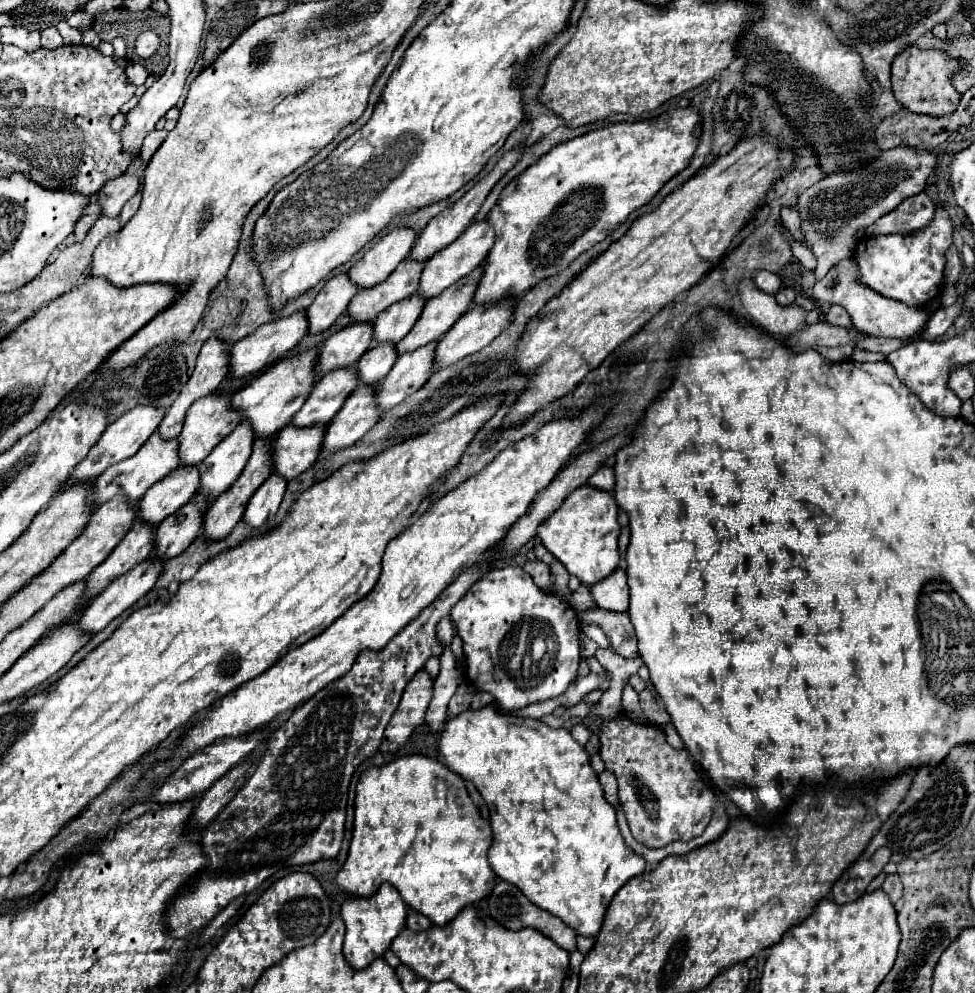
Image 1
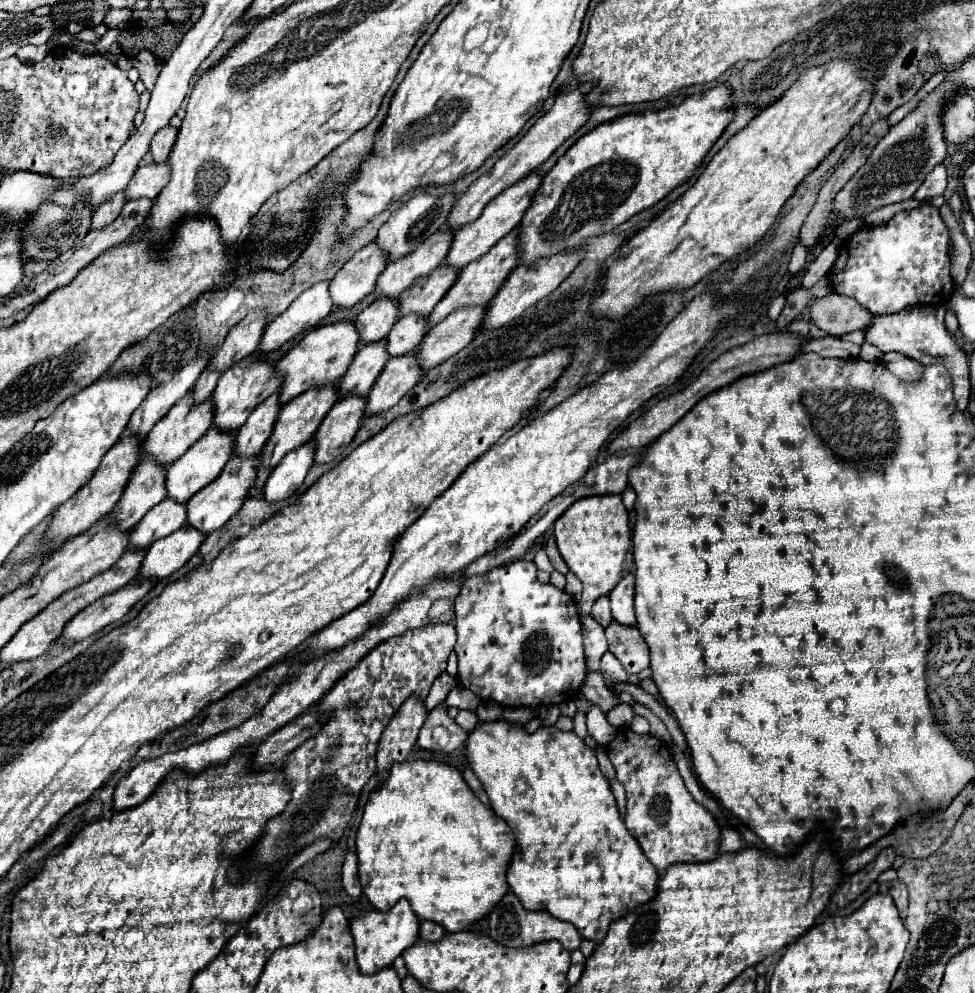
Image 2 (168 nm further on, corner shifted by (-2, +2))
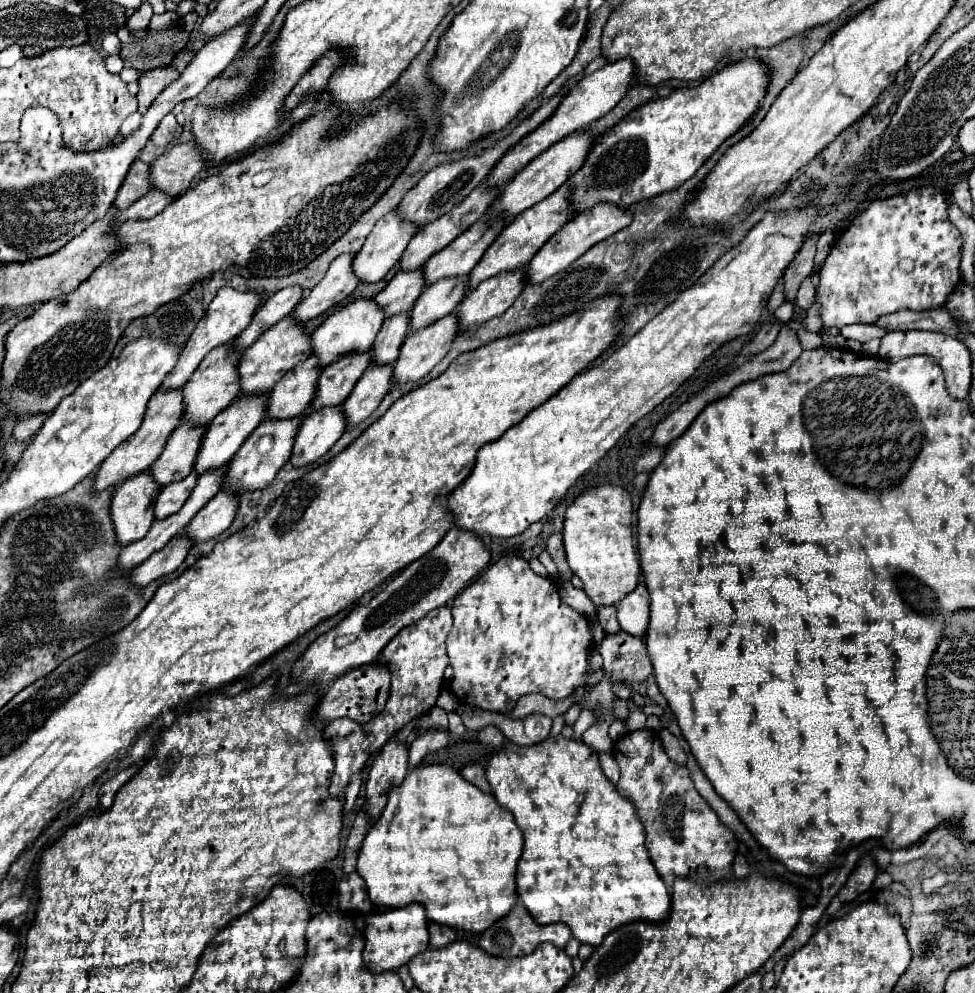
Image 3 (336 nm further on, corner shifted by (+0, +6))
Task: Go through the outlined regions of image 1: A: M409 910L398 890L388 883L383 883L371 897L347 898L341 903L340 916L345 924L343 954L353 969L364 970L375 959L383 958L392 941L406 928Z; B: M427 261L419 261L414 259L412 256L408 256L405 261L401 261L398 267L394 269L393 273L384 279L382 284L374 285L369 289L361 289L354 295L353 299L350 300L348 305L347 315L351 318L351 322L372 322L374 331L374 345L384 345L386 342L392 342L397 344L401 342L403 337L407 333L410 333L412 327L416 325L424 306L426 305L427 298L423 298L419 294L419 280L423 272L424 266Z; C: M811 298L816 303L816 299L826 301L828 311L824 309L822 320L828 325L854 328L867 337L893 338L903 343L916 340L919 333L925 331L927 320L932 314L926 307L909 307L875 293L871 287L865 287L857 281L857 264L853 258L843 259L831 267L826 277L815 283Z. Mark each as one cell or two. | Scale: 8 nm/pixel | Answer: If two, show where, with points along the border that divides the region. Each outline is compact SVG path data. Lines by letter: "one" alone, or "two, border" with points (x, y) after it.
A: one
B: two, border (418, 292), (416, 291), (393, 302), (382, 310), (372, 323)
C: two, border (827, 306), (830, 303), (839, 304), (848, 313), (853, 327)

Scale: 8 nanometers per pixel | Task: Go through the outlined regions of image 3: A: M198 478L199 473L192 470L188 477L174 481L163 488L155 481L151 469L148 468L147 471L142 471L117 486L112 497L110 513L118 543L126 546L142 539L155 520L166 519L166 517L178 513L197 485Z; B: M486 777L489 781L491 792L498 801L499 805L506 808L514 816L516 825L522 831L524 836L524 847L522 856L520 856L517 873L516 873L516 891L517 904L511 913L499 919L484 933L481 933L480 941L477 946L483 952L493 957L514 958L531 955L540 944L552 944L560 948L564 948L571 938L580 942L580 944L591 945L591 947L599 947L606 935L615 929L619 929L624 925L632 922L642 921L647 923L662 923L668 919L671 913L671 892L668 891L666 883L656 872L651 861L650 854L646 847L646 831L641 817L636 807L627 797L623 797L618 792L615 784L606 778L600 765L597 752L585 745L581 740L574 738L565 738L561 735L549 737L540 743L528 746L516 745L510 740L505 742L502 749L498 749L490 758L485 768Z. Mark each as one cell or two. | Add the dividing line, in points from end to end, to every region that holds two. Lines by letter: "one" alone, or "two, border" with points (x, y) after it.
A: two, border (162, 487), (153, 504), (155, 519)
B: two, border (518, 901), (540, 924), (548, 924), (550, 922), (564, 923), (572, 937)

